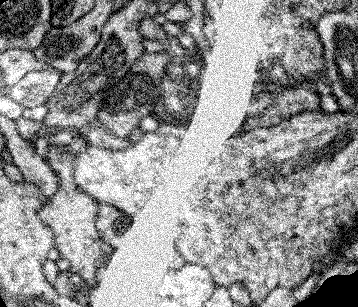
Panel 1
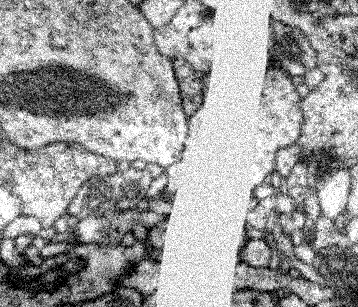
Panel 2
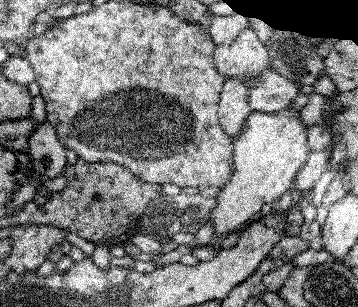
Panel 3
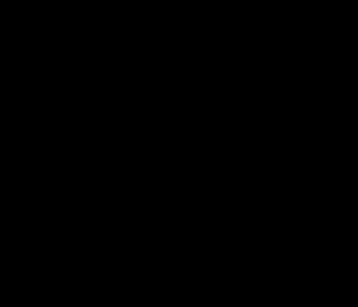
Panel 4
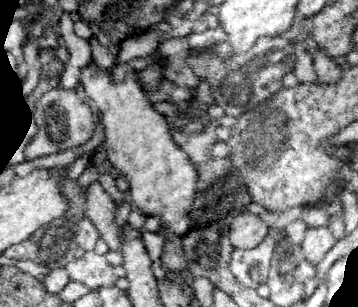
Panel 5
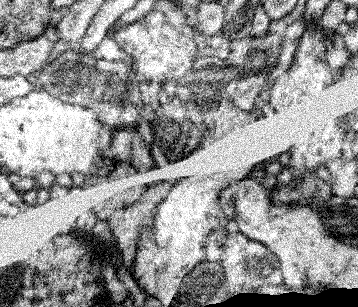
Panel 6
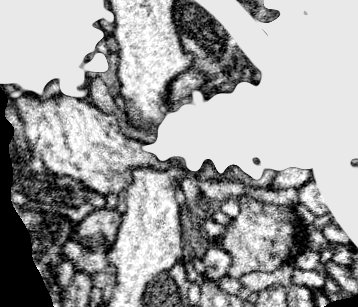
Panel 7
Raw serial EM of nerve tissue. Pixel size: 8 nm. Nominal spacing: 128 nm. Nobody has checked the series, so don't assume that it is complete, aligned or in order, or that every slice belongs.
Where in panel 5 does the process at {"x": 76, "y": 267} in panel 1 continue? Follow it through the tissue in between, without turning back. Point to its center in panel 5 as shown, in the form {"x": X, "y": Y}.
{"x": 134, "y": 139}

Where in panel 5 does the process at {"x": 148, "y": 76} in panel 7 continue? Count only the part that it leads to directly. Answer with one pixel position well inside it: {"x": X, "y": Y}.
{"x": 259, "y": 3}

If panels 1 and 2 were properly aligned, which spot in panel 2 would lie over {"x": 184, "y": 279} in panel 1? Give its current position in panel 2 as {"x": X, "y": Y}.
{"x": 180, "y": 50}

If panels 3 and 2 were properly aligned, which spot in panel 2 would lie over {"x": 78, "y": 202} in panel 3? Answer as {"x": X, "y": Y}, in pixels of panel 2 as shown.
{"x": 10, "y": 172}

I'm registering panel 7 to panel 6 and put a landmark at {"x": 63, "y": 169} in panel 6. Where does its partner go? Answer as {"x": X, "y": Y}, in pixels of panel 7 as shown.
{"x": 117, "y": 34}

